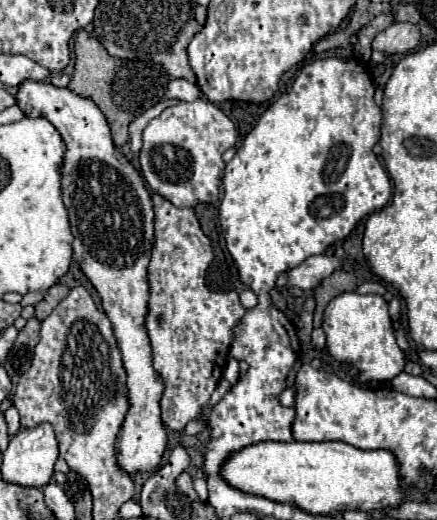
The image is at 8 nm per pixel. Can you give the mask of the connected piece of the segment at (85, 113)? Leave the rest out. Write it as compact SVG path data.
M24 81L18 87L16 101L28 117L46 117L66 143L62 195L74 235L74 259L102 299L126 369L130 407L116 439L118 467L128 475L152 471L162 461L168 437L160 419L160 397L166 385L152 367L152 347L146 335L146 303L150 299L148 263L154 245L150 191L134 165L116 149L108 121L94 101L44 81Z

